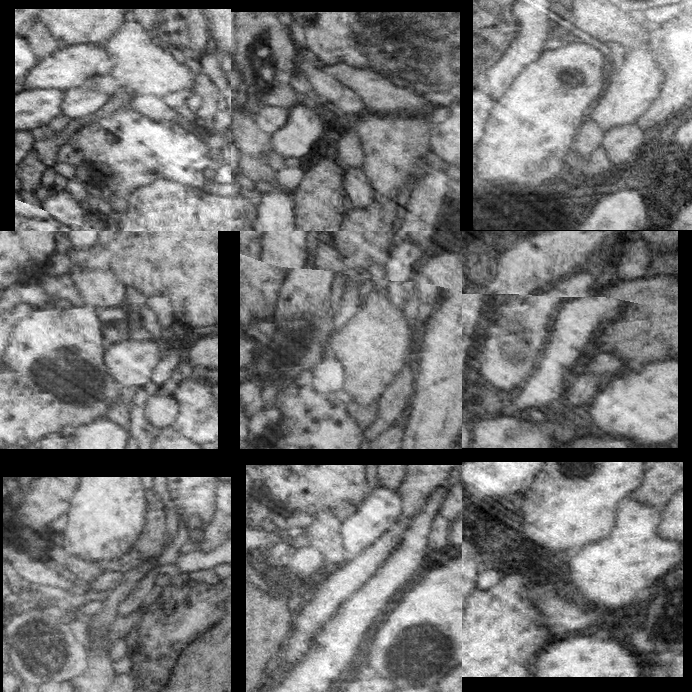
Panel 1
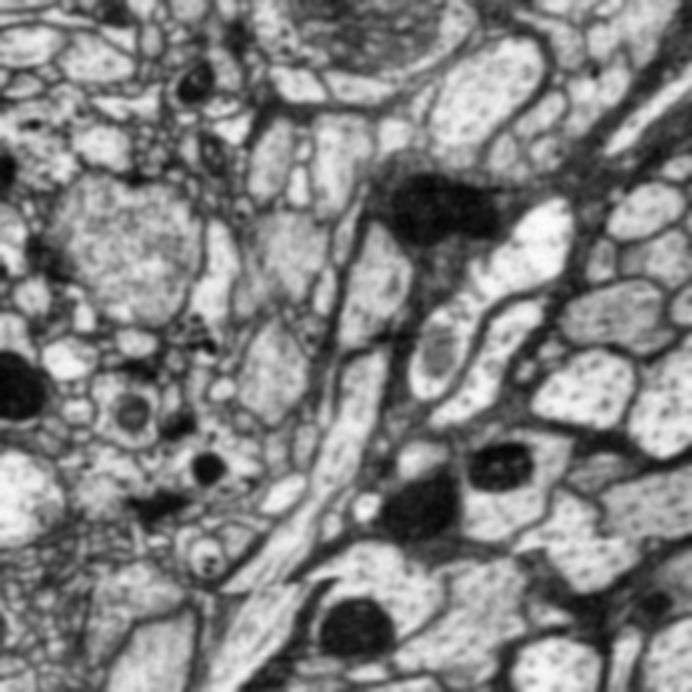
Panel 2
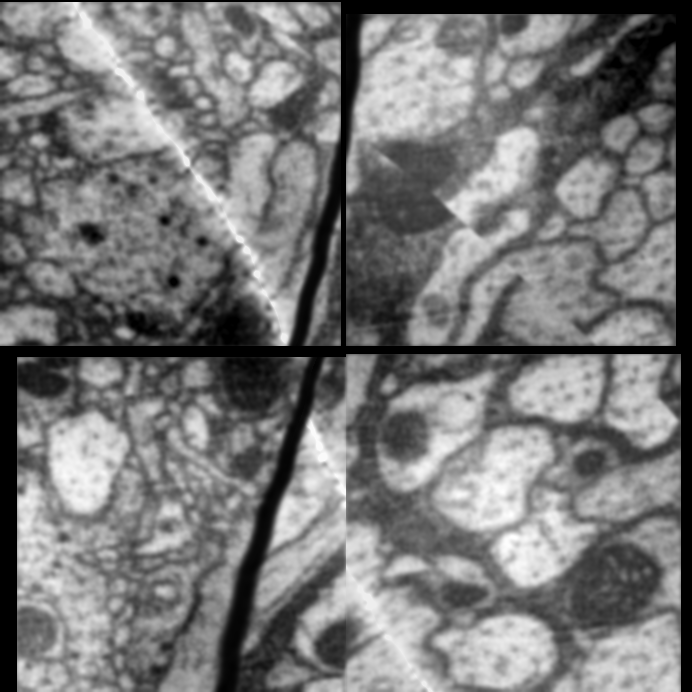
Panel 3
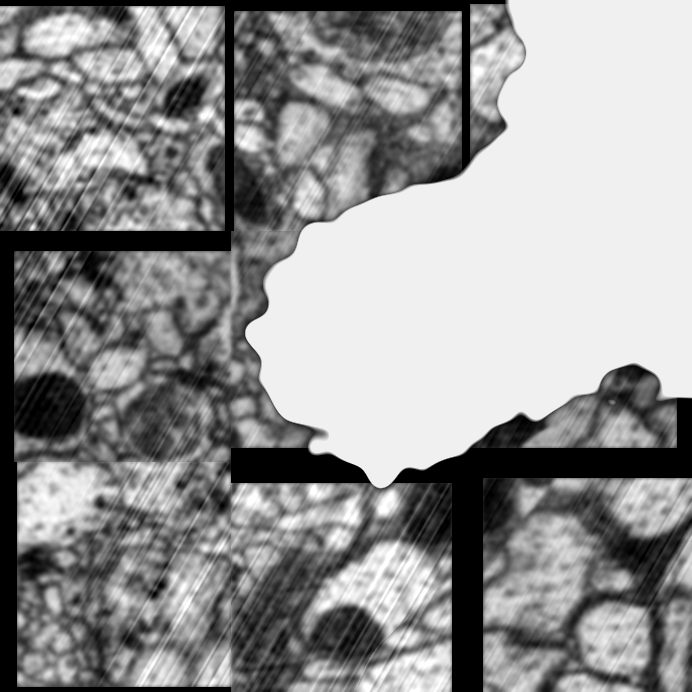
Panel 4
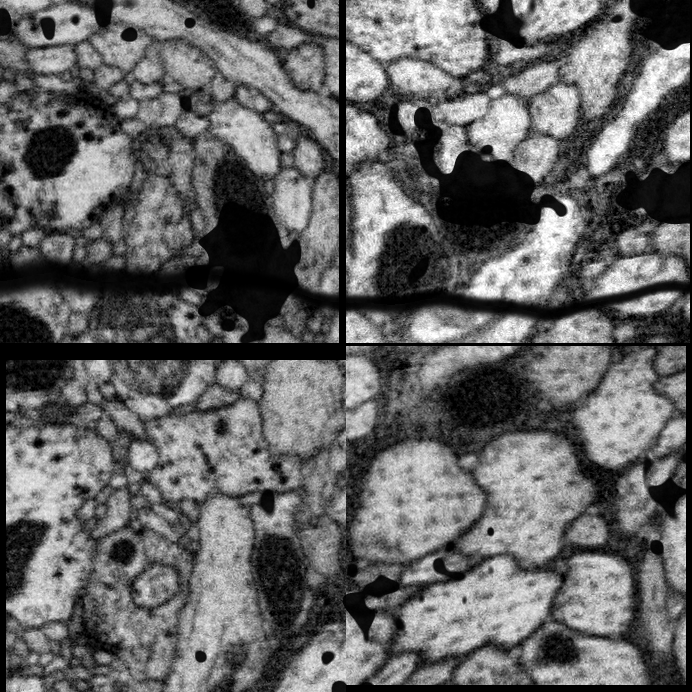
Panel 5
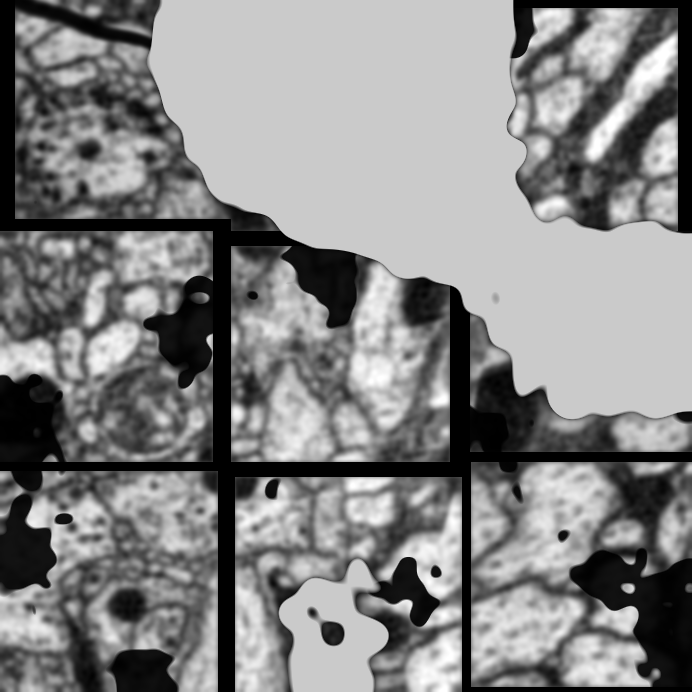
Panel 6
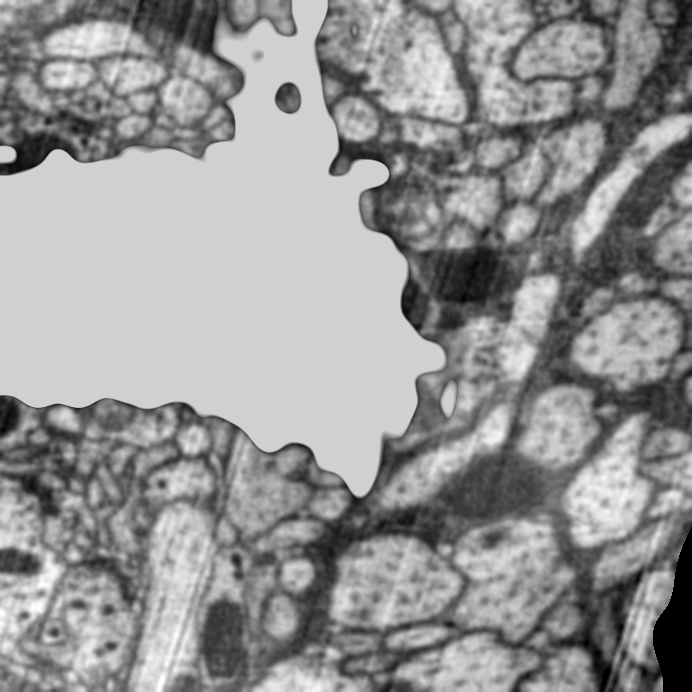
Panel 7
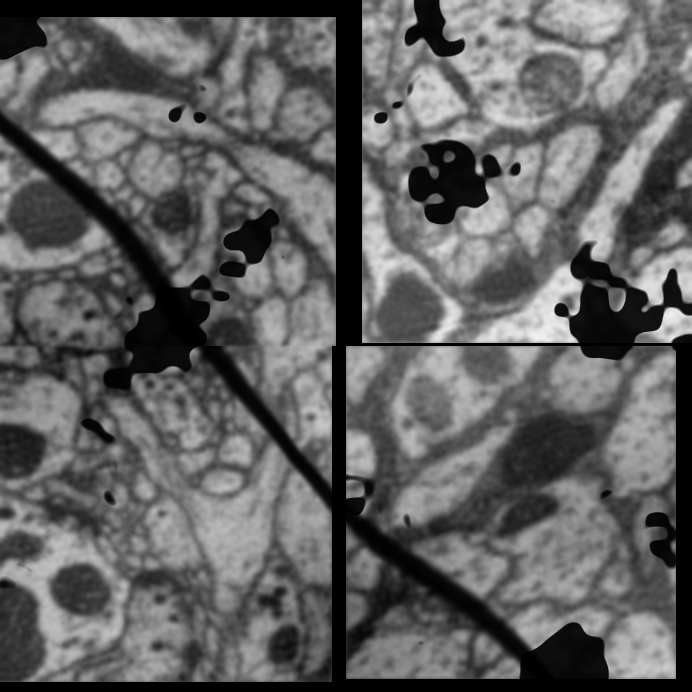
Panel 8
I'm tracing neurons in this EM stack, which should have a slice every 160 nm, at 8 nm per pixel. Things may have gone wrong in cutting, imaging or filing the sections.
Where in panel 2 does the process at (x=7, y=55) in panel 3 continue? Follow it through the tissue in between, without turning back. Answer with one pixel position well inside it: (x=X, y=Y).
(x=18, y=48)

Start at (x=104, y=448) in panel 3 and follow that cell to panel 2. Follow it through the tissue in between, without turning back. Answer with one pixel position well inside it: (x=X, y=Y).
(x=20, y=499)

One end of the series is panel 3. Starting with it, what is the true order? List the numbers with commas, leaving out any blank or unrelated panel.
3, 1, 2, 4, 6, 5, 7, 8

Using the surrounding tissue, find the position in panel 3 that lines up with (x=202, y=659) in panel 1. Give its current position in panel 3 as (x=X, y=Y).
(x=205, y=643)

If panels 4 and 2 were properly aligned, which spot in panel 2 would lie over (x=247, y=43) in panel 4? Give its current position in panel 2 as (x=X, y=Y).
(x=238, y=45)

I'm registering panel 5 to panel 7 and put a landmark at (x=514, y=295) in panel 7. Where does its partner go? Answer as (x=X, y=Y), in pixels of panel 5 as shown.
(x=538, y=243)

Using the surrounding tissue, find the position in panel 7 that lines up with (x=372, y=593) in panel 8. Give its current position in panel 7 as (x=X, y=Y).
(x=306, y=619)

